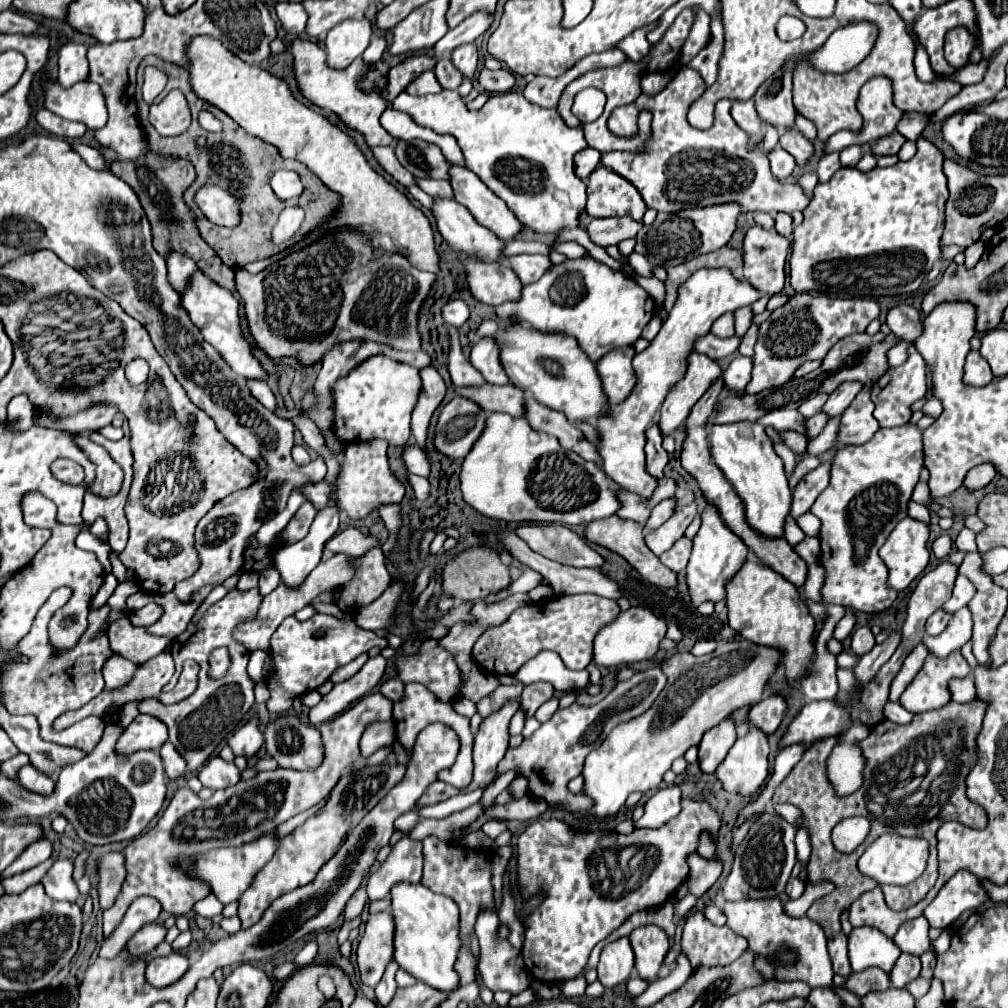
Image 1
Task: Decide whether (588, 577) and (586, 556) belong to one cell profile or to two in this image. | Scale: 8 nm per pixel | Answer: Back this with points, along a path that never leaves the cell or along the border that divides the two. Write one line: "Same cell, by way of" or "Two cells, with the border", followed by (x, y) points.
Two cells, with the border (515, 531), (532, 550), (550, 560), (569, 567), (599, 568)

